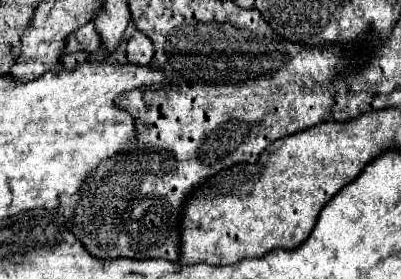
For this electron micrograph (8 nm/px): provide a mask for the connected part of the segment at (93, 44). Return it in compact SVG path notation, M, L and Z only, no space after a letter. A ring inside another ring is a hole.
M87 23L85 27L77 29L77 33L73 33L67 39L67 47L65 47L65 51L85 51L89 55L97 53L97 49L99 49L99 35L95 33L93 23Z

